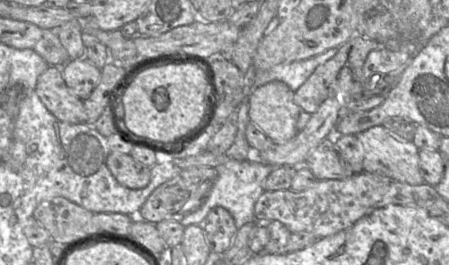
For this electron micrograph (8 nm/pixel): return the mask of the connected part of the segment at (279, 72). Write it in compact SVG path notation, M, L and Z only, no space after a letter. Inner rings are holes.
M337 47L331 48L308 59L279 64L265 72L256 71L253 89L271 81L281 81L295 92L309 78L316 67L333 58L338 49Z

